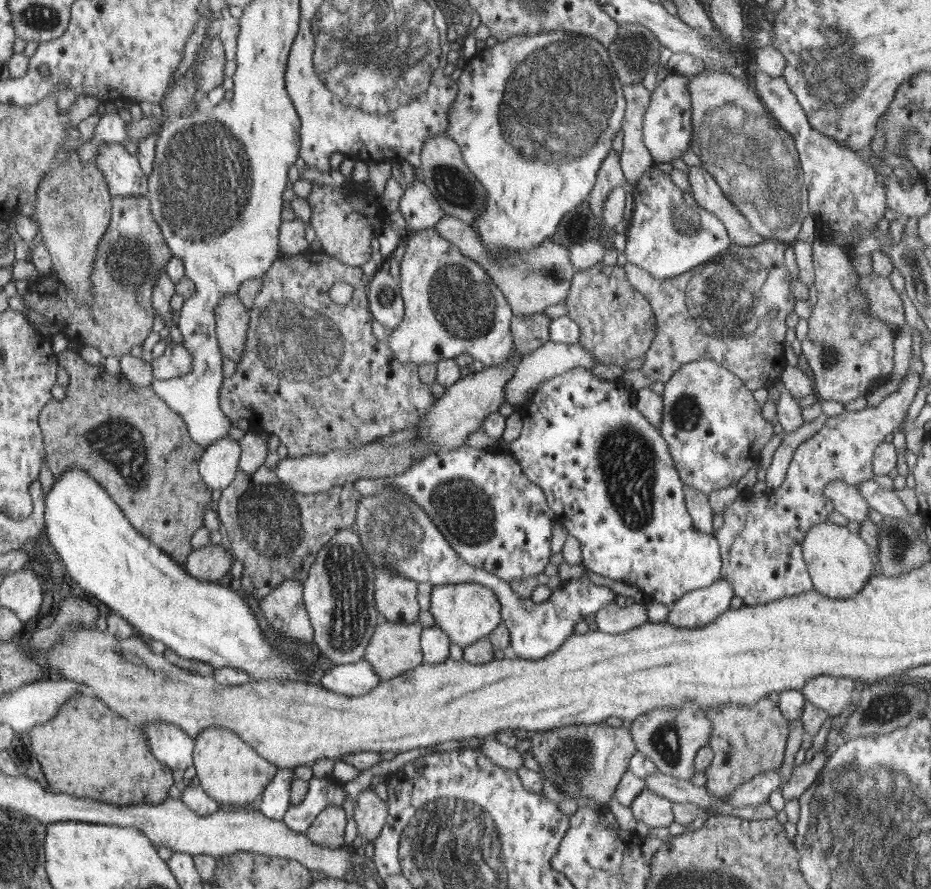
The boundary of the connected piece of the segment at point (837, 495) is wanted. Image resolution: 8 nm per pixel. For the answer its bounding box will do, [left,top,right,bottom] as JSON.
[825,480,871,522]

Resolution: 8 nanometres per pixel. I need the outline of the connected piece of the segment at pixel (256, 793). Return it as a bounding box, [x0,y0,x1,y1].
[192,728,278,806]

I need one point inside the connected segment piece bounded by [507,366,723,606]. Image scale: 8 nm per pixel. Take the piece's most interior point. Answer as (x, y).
(606, 470)

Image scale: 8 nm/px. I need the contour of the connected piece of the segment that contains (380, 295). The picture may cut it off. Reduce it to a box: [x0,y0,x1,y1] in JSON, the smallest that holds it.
[368,268,405,331]

